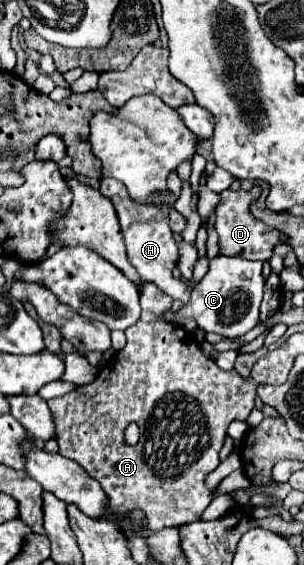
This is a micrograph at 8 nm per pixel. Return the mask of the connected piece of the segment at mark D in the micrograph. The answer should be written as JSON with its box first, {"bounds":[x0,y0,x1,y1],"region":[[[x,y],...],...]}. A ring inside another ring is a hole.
{"bounds":[214,186,288,262],"region":[[[252,186],[250,190],[224,190],[222,192],[222,204],[216,208],[216,218],[214,218],[214,228],[220,238],[220,254],[226,256],[240,256],[248,260],[260,260],[266,262],[274,254],[274,246],[280,244],[284,238],[288,238],[280,230],[272,230],[266,226],[262,220],[254,218],[250,214],[250,206],[260,198],[260,186]]]}

